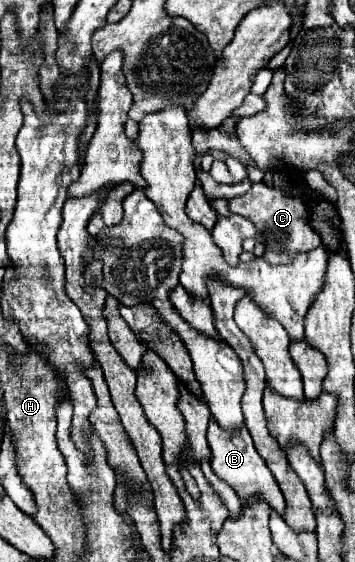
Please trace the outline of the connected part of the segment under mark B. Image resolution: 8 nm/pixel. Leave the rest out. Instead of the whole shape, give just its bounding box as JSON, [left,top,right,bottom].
[208,420,286,516]

